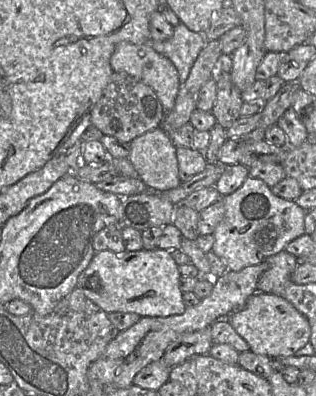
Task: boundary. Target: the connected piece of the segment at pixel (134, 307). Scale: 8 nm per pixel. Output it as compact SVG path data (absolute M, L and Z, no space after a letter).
M167 250L111 251L95 252L91 262L79 275L76 288L105 313L135 313L141 317L169 317L180 315L186 310L180 290L179 266Z

